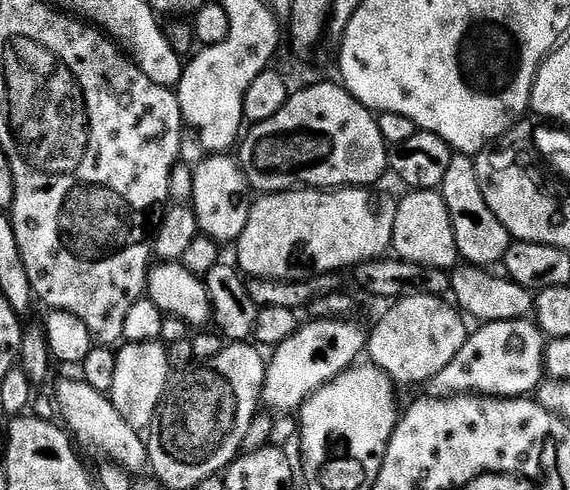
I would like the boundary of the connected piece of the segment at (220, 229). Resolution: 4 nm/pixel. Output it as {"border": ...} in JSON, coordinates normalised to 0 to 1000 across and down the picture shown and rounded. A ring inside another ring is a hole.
{"border":[[[389,310],[361,318],[340,347],[340,373],[333,380],[333,396],[340,402],[337,427],[347,451],[349,471],[384,498],[416,496],[428,469],[428,457],[435,453],[442,418],[440,406],[432,406],[432,355],[416,329]]]}

